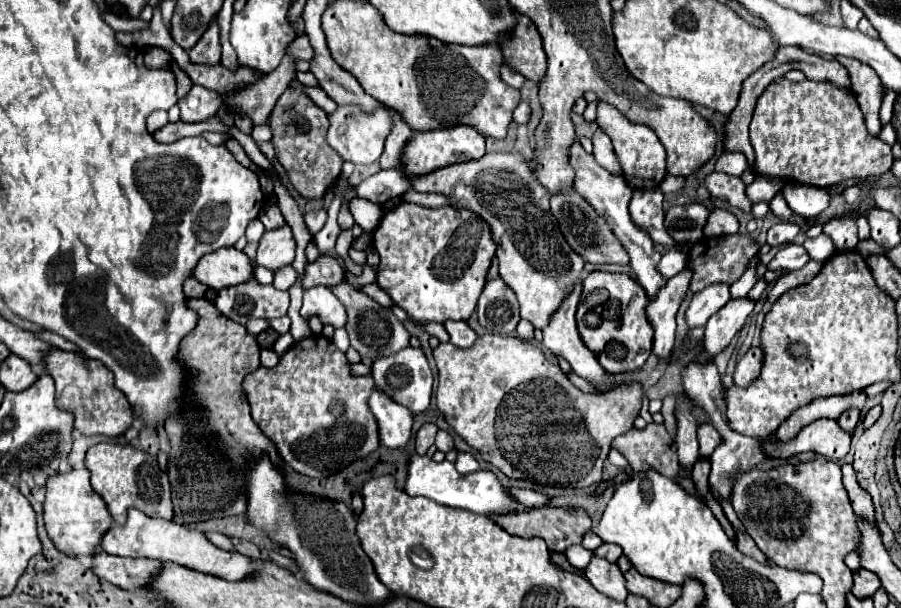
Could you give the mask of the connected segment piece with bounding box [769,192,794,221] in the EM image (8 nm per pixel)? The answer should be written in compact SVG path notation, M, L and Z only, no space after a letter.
M780 192L769 202L769 207L774 215L783 221L787 221L794 215Z

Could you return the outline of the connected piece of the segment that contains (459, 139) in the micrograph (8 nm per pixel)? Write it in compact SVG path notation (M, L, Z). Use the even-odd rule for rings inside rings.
M457 125L449 129L439 129L439 131L427 131L427 133L417 133L413 141L409 141L403 147L403 161L401 169L407 177L421 177L427 175L439 167L447 167L453 163L461 161L471 161L471 159L481 159L485 155L485 139L471 127L467 125Z

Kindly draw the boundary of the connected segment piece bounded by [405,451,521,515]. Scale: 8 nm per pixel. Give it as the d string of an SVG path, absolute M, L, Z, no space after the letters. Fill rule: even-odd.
M415 451L409 457L409 467L407 467L407 481L405 481L405 493L411 497L427 497L437 501L439 505L447 507L457 507L457 509L467 509L473 513L481 515L491 515L491 513L509 513L519 509L521 505L515 503L515 499L509 497L507 489L499 483L499 479L491 471L475 471L469 475L463 475L455 469L453 463L443 461L435 463L431 457L421 457Z

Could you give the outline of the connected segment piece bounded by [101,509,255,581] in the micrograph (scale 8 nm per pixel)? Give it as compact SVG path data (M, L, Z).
M129 509L129 517L125 525L113 525L103 541L101 549L111 555L121 555L121 557L151 557L151 559L161 559L161 561L171 561L207 575L221 577L225 581L243 581L249 579L255 569L253 561L237 551L223 551L217 545L213 545L203 531L197 529L187 529L185 525L177 525L173 521L165 519L149 519L137 509Z

